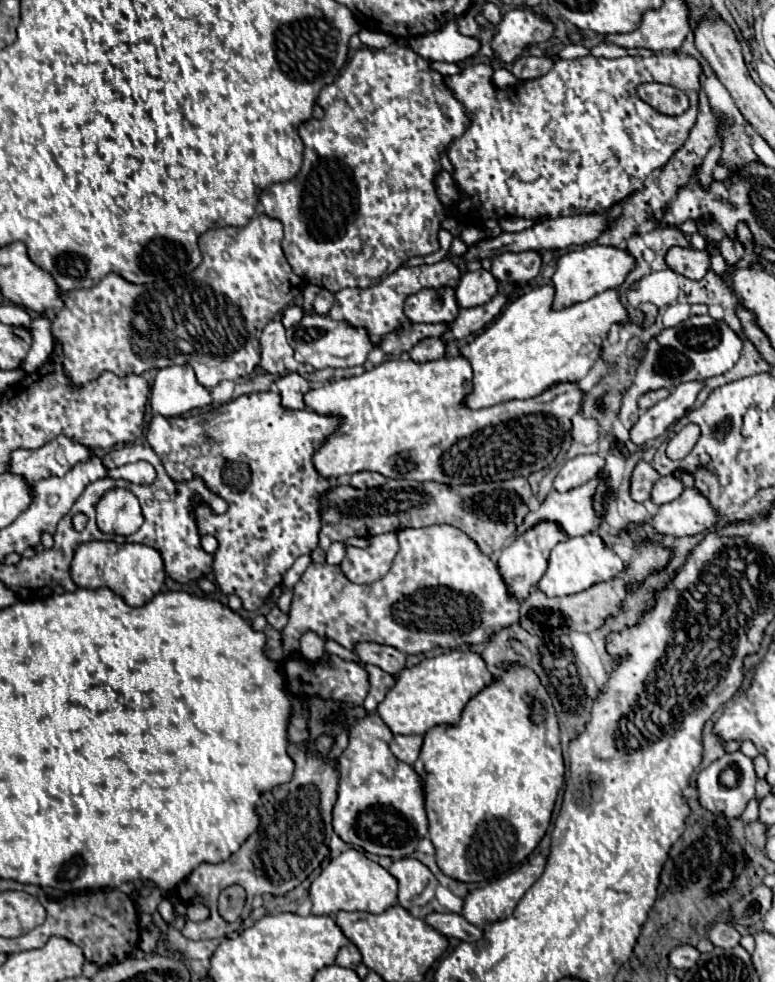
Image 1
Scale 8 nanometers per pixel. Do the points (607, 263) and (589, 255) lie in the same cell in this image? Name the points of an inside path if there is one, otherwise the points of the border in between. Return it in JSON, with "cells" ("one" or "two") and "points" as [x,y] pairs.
{"cells":"one","points":[[598,260]]}

